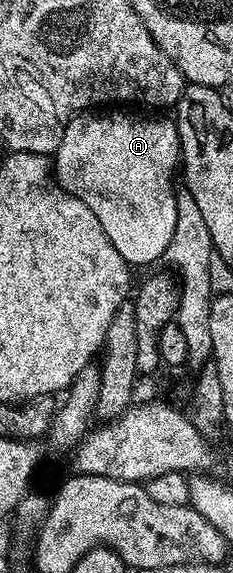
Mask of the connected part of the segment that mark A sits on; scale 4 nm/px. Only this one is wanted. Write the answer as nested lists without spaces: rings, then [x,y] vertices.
[[[82,111],[67,123],[55,154],[55,180],[61,188],[75,195],[75,199],[91,207],[95,219],[99,219],[99,227],[103,227],[107,239],[111,239],[111,247],[123,255],[130,267],[160,262],[176,223],[177,189],[173,185],[173,168],[178,168],[181,156],[176,120],[136,117],[133,113],[97,112],[101,111]]]

